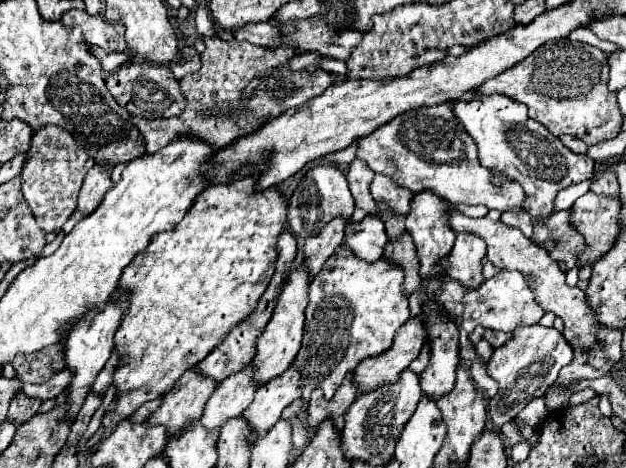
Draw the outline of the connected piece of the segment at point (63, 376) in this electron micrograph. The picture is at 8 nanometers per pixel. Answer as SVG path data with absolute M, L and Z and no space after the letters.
M67 368L57 372L51 380L47 382L41 382L41 384L23 384L23 392L27 396L33 396L33 398L39 398L39 400L49 400L49 398L57 398L67 386L69 386L69 380L73 378L73 372L69 372Z

